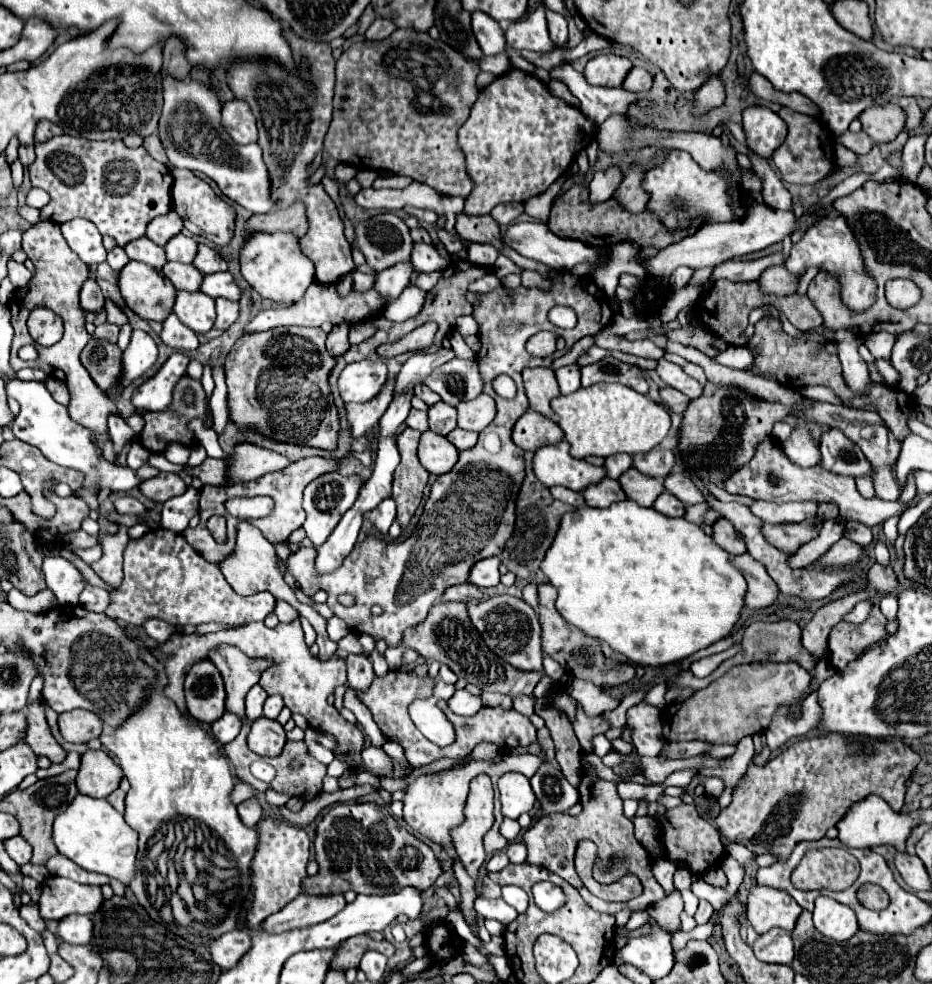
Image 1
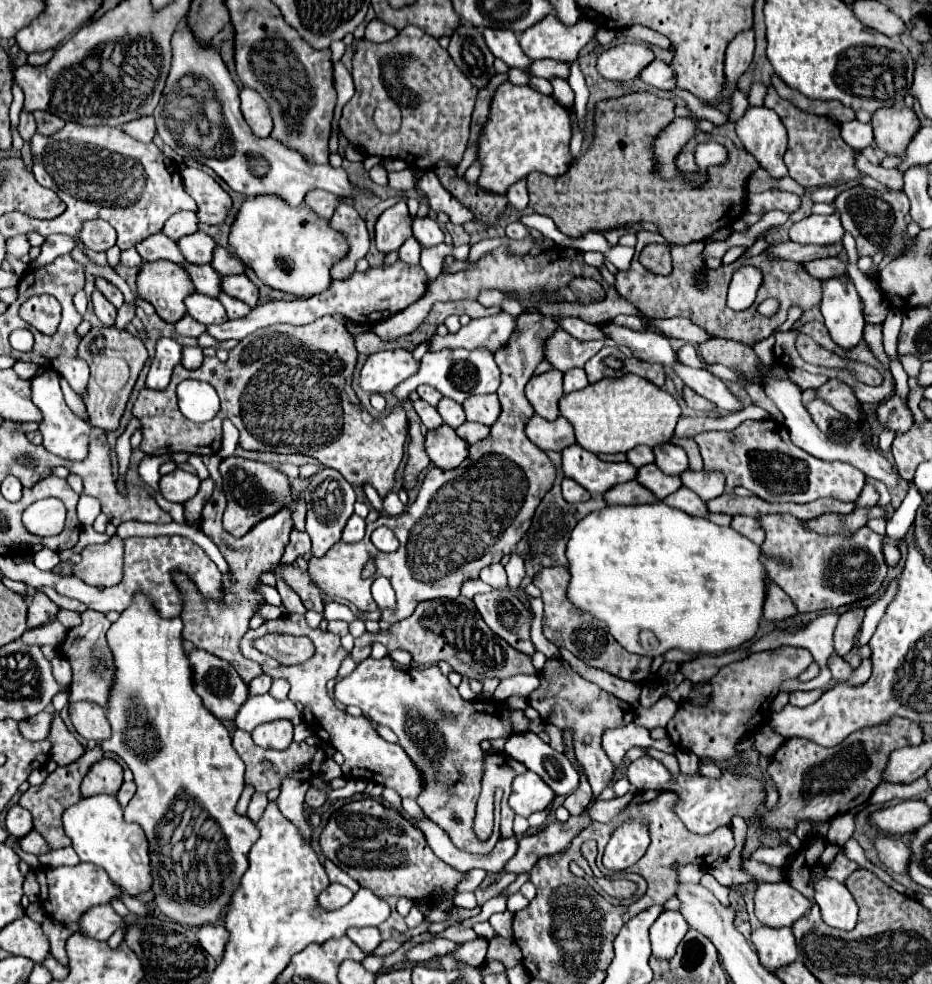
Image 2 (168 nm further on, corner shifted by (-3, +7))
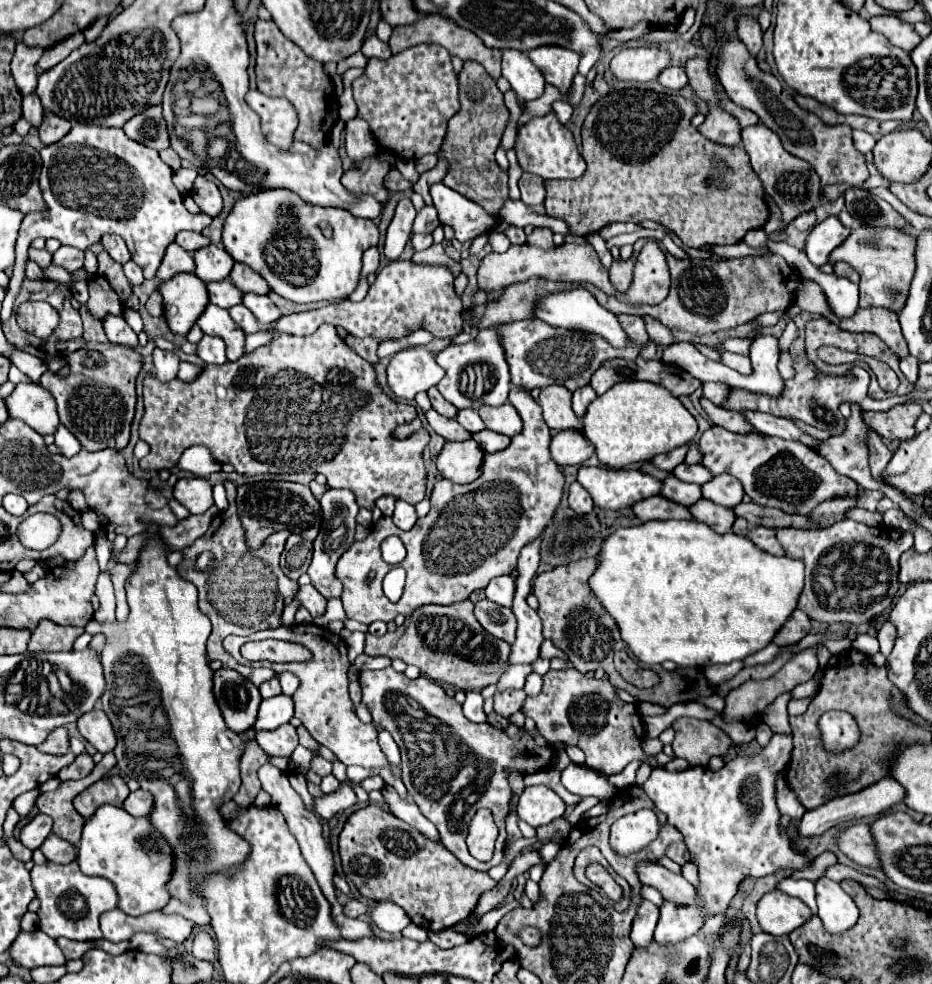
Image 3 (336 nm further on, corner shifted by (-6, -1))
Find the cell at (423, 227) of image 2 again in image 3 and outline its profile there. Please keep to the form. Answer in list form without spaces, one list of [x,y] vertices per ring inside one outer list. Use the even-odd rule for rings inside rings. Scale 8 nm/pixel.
[[[426,205],[426,207],[416,215],[416,221],[414,221],[414,233],[432,233],[438,225],[440,225],[440,221],[438,221],[436,209]]]

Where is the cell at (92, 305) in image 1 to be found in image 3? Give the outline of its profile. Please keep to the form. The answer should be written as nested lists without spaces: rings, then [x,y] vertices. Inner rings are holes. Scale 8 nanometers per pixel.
[[[108,315],[108,319],[104,319],[102,325],[104,325],[106,337],[112,343],[120,343],[120,345],[128,345],[128,347],[138,347],[138,337],[130,329],[130,325],[124,321],[124,317]]]

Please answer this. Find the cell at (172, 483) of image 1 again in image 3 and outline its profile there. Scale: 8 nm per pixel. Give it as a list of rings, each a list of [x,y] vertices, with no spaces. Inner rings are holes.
[[[184,477],[174,485],[174,499],[180,501],[190,513],[204,513],[210,509],[212,485],[202,477]]]

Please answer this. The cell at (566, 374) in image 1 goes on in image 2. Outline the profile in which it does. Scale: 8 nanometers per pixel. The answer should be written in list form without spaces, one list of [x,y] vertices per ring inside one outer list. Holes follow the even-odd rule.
[[[573,369],[573,371],[565,373],[565,393],[579,391],[587,385],[589,385],[589,381],[587,381],[587,375],[585,375],[583,369]]]

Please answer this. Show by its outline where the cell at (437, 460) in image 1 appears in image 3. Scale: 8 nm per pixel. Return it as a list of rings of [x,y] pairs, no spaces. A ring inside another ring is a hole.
[[[474,439],[446,441],[438,453],[436,467],[440,475],[452,483],[470,483],[480,477],[484,453]]]

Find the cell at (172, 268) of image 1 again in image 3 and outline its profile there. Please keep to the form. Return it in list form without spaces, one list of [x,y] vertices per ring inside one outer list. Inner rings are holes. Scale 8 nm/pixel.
[[[224,279],[220,283],[206,283],[206,289],[208,289],[210,303],[214,303],[222,309],[230,309],[230,307],[238,305],[242,299],[242,291],[236,289],[230,279]]]

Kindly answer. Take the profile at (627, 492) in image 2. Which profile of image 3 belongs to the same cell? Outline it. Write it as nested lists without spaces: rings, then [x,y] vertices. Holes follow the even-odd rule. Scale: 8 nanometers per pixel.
[[[660,495],[648,497],[636,505],[632,505],[634,515],[640,521],[652,521],[652,519],[692,519],[690,511],[684,505],[678,505],[674,501],[668,501]]]

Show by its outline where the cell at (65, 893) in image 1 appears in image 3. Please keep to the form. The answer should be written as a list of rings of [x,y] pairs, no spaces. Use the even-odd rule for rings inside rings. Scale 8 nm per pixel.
[[[76,861],[70,865],[34,865],[30,877],[36,897],[40,899],[40,929],[46,935],[50,935],[52,939],[58,939],[62,935],[76,941],[94,941],[102,937],[98,917],[104,911],[116,909],[116,889],[112,887],[112,883],[108,883],[108,879],[84,875]]]

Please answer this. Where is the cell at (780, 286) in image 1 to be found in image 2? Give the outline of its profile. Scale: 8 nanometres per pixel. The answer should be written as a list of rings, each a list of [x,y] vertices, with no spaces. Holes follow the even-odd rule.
[[[827,257],[827,259],[815,259],[811,263],[801,265],[811,277],[817,277],[821,281],[831,277],[841,277],[847,273],[847,265],[839,257]]]

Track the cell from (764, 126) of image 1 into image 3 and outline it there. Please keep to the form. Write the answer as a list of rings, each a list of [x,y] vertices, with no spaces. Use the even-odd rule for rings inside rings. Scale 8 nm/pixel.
[[[764,123],[742,129],[742,145],[750,155],[752,169],[764,183],[764,191],[782,209],[786,223],[790,223],[796,215],[814,209],[820,203],[820,181],[816,175],[810,175],[810,165],[784,151],[780,137],[772,133],[768,127],[764,127]]]

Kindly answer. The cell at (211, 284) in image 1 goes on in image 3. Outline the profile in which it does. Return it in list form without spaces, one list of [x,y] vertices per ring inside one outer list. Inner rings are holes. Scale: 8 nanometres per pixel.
[[[244,293],[242,305],[246,305],[246,307],[256,315],[256,319],[258,319],[262,325],[274,323],[274,321],[280,317],[280,311],[276,309],[276,305],[274,305],[266,295]]]

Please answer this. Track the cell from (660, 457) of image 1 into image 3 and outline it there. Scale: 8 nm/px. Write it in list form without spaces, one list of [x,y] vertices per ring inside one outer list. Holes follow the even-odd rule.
[[[680,463],[680,467],[674,467],[672,475],[680,481],[698,483],[698,485],[704,485],[706,481],[712,479],[712,473],[704,465],[686,465],[686,463]]]

